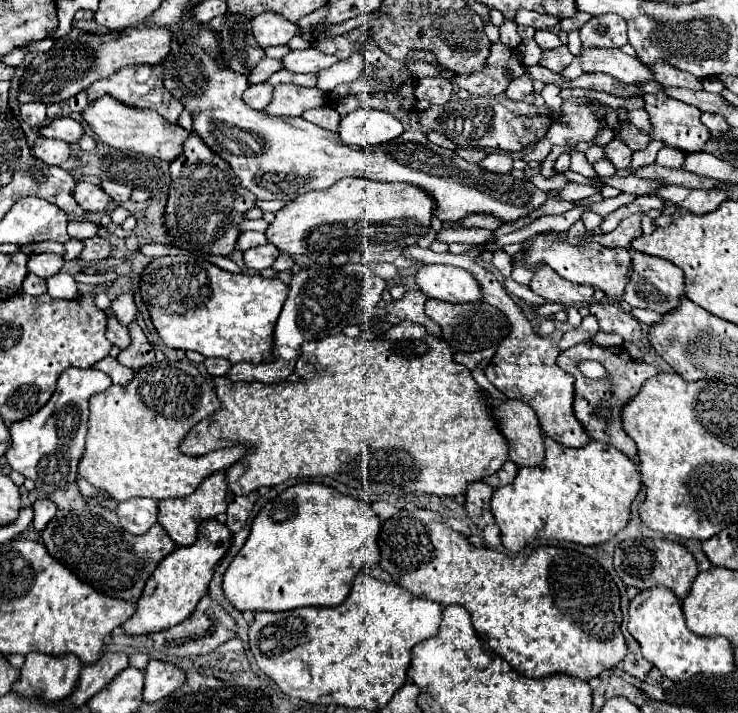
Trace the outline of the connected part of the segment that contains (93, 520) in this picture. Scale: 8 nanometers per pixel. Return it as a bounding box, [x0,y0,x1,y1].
[41,484,175,602]

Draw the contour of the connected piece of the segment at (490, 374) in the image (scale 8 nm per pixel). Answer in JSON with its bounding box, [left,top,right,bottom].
[485,316,589,448]

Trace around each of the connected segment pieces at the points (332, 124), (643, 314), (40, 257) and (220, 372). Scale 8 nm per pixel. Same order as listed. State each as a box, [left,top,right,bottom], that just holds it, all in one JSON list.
[[303,106,339,132],[631,308,661,328],[27,254,65,278],[205,358,233,376]]

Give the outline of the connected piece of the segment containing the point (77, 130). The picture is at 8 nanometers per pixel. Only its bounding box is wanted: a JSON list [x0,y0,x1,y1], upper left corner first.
[39,116,85,144]

